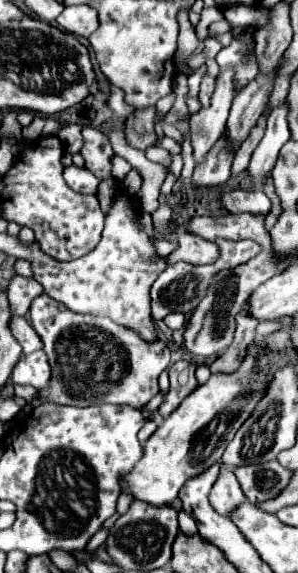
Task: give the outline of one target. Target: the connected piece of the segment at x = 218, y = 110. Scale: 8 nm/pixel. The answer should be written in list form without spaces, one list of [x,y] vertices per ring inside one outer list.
[[[218,71],[216,89],[210,101],[210,107],[202,107],[200,111],[190,115],[190,143],[194,149],[196,163],[204,163],[208,151],[222,137],[228,111],[234,99],[234,71]]]

